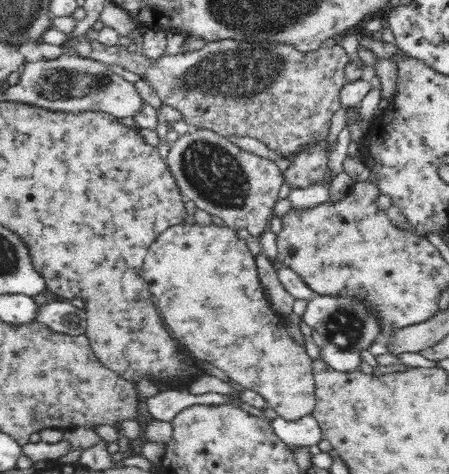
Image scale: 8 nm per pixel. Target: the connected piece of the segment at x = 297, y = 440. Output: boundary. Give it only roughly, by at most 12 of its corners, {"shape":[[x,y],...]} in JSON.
{"shape":[[270,419],[273,433],[292,450],[318,444],[317,419]]}

